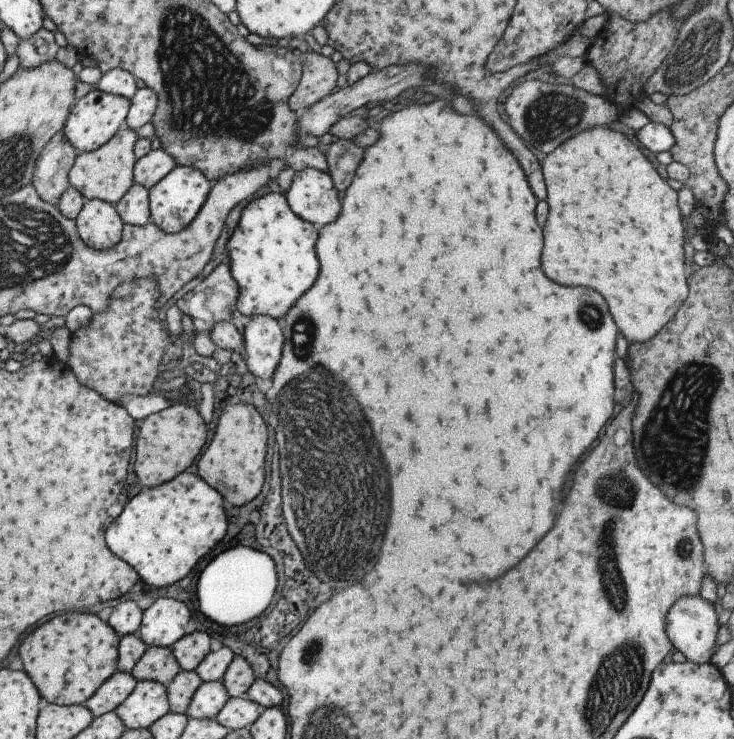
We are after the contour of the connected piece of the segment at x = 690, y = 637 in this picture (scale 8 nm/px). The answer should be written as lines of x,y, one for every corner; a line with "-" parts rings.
683,595
671,603
664,618
664,631
675,651
681,652
687,661
702,665
708,662
718,647
715,634
718,629
717,614
713,603
699,595

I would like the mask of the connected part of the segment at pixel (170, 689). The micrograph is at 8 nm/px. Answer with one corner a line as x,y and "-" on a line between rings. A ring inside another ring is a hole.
180,670
166,686
169,712
183,714
200,684
201,680
195,671

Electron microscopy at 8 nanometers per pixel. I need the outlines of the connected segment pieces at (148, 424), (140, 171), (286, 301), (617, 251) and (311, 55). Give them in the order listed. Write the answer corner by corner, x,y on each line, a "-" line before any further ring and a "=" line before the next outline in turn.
180,402
168,403
160,411
144,417
136,438
136,461
133,462
138,482
146,487
159,486
187,470
205,444
206,425
193,406
=
163,149
149,151
136,159
132,168
132,179
135,184
149,190
175,167
175,161
=
267,192
251,200
242,209
237,225
225,243
228,267
238,286
236,309
248,318
251,315
267,315
280,321
317,276
319,266
313,252
316,238
312,224
291,212
283,193
=
593,127
569,138
543,158
541,170
549,204
541,252
545,276
563,286
587,286
597,290
607,300
609,314
627,344
648,341
673,318
687,296
677,191
673,192
661,180
631,140
608,127
=
309,51
301,60
301,74
296,89
288,98
288,107
295,113
307,110
335,90
338,72
329,57

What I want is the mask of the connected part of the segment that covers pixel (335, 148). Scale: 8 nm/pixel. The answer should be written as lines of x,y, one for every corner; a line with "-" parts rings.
339,139
323,151
327,170
333,186
337,192
343,192
353,178
353,170
359,164
363,149
355,145
352,140

